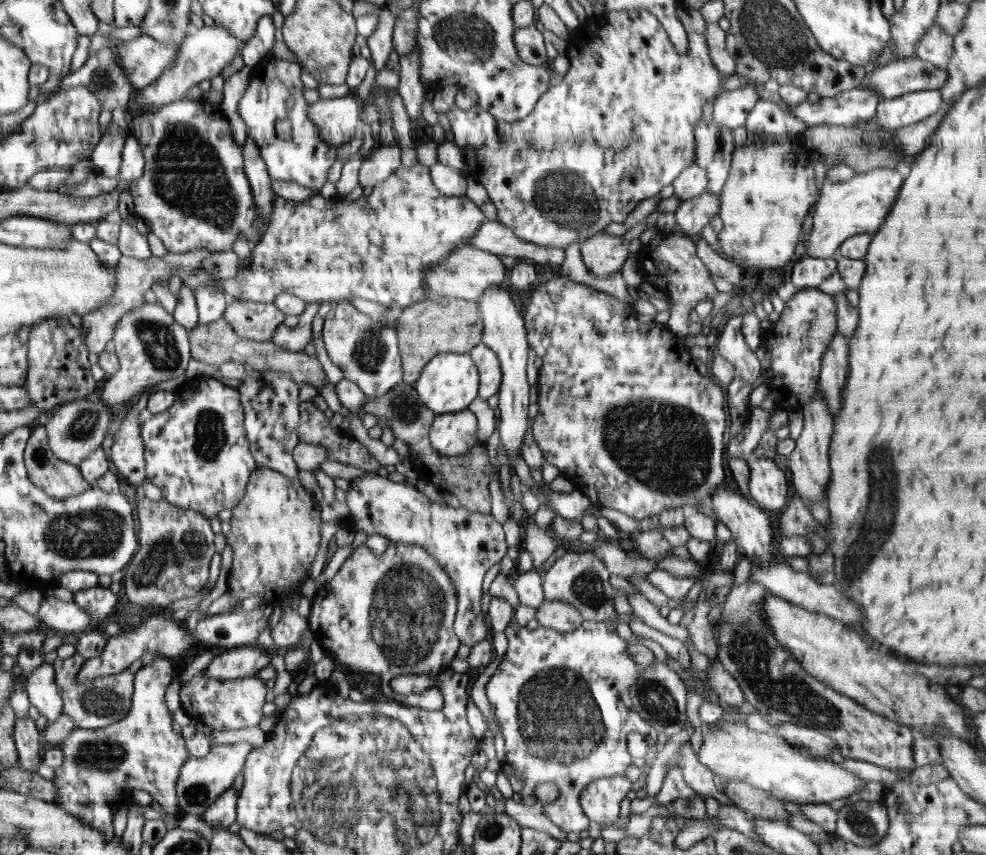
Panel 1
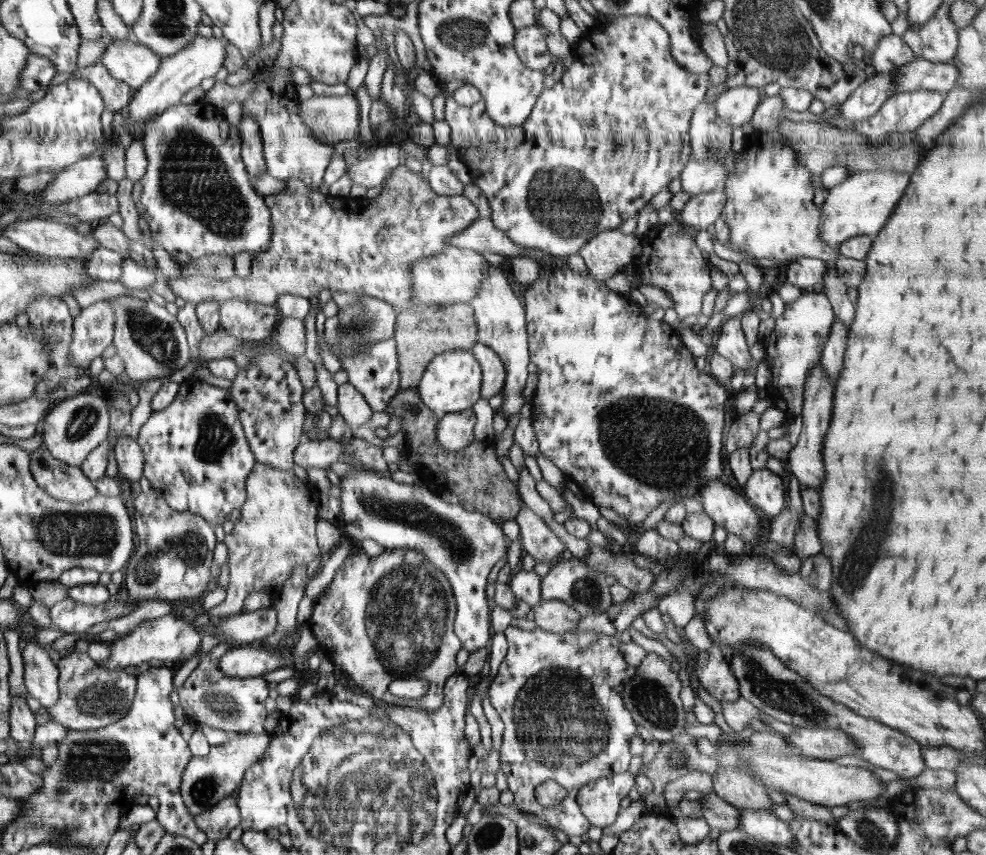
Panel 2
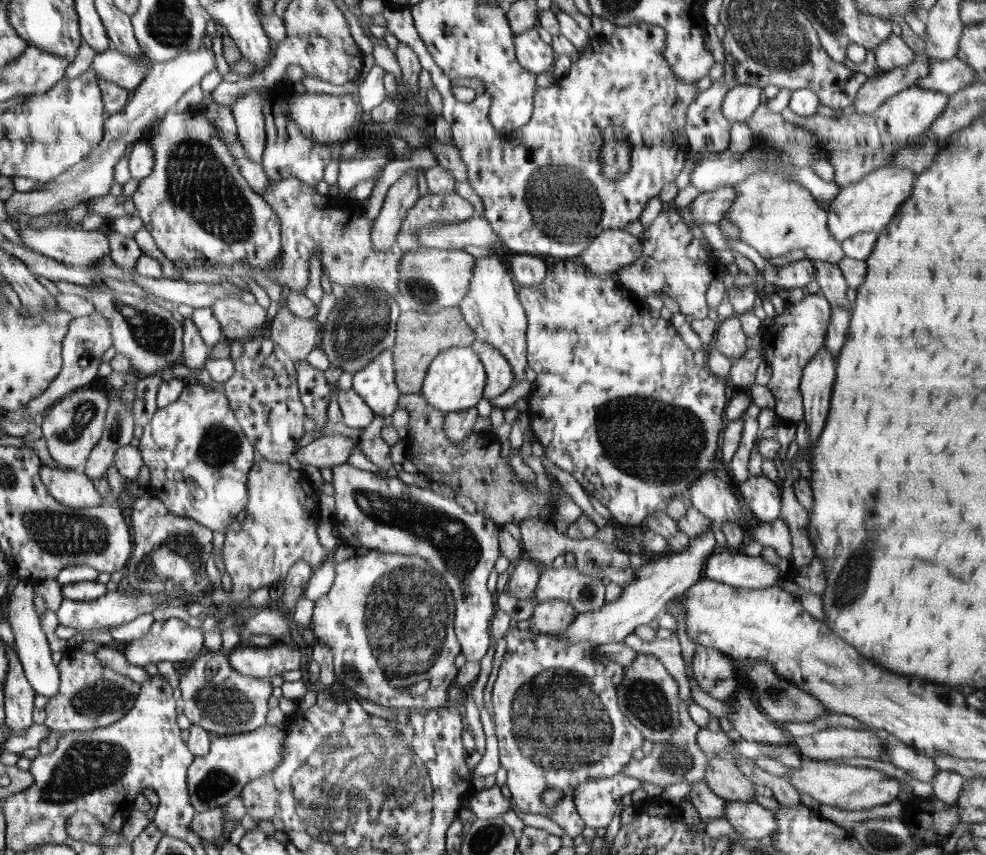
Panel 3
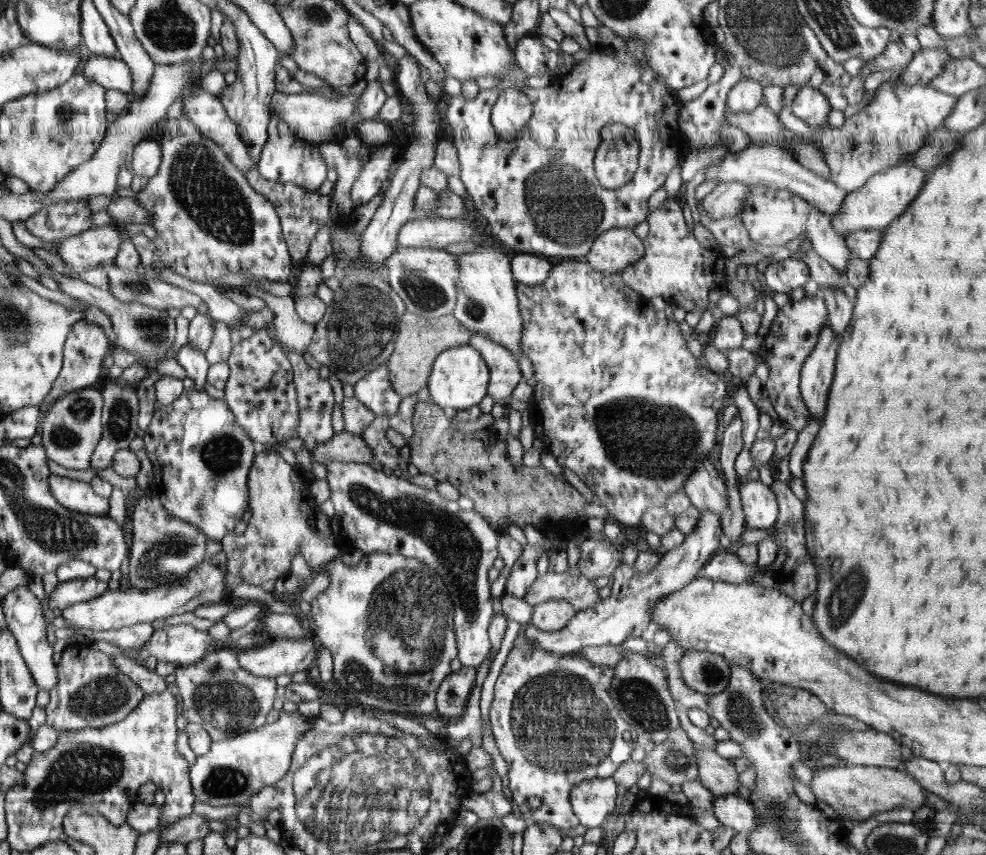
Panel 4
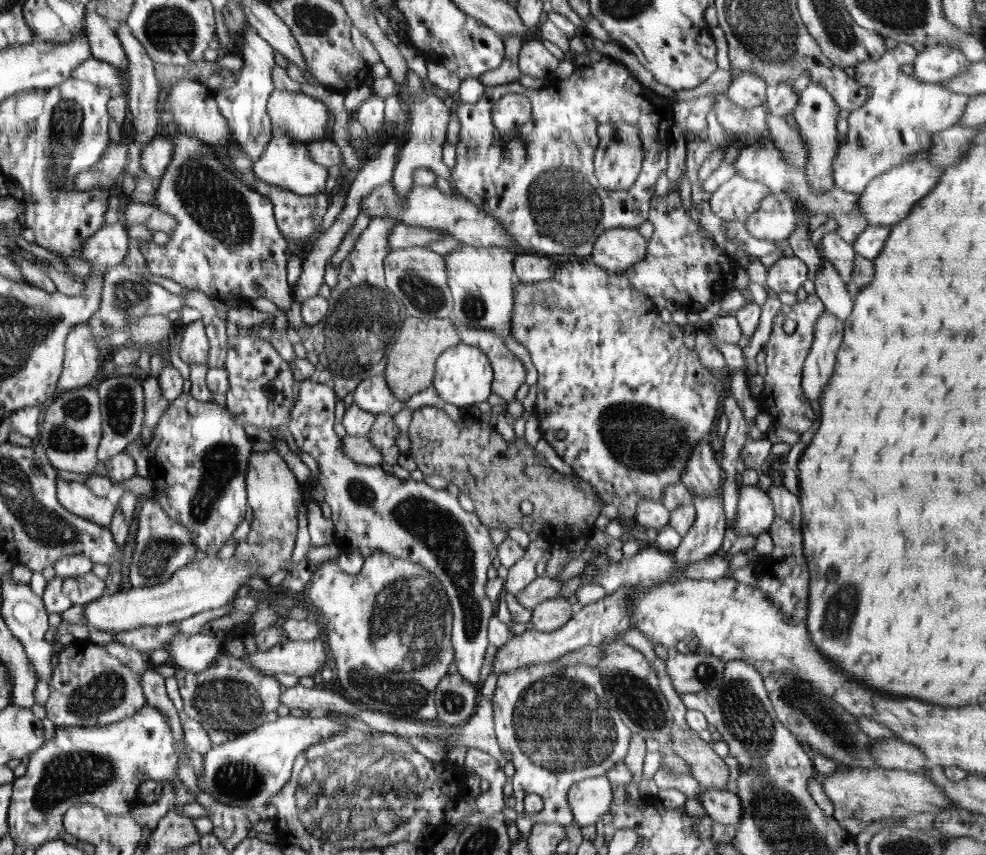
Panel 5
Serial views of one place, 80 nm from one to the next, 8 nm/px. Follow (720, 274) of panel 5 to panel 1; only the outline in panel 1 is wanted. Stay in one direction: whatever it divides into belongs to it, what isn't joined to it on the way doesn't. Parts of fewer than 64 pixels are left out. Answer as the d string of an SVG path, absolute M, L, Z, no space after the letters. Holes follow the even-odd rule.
M673 230L663 235L660 245L656 247L646 245L636 257L643 278L667 293L668 297L672 297L670 312L672 316L666 323L666 329L680 338L685 338L688 335L688 319L691 310L694 310L700 301L714 299L718 293L714 287L713 277L701 258L698 258L697 245L690 239L690 236Z

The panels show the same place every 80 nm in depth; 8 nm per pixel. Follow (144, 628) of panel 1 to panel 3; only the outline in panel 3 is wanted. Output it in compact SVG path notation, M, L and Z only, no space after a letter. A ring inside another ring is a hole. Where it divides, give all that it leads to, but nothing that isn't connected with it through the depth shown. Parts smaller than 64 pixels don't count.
M171 617L163 621L153 621L149 631L141 639L133 640L127 645L117 647L130 664L144 667L150 662L173 662L177 666L194 662L198 655L205 652L204 633L180 618Z

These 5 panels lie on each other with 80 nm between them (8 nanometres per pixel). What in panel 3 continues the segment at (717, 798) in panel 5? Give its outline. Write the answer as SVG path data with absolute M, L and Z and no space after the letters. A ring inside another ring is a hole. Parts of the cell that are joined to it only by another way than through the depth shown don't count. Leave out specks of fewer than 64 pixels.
M728 801L724 818L744 838L766 839L776 835L778 831L774 814L756 802Z

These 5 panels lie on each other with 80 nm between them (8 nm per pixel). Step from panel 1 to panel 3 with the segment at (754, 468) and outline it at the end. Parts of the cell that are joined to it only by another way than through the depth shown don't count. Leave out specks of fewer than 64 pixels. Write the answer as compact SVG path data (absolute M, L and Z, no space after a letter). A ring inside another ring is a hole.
M765 475L749 477L740 484L740 494L750 506L753 516L762 523L772 522L780 516L781 492L779 484Z

